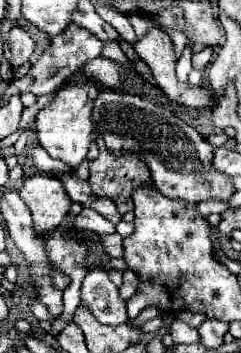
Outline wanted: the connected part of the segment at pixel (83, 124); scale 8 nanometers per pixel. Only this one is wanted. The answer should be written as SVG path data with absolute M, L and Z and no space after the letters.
M71 80L65 82L55 98L39 110L37 114L37 128L39 128L39 144L49 152L51 158L67 162L71 168L77 168L91 144L91 134L93 134L93 122L91 122L91 110L93 110L93 100L97 98L97 84L95 82L81 82L81 80Z

